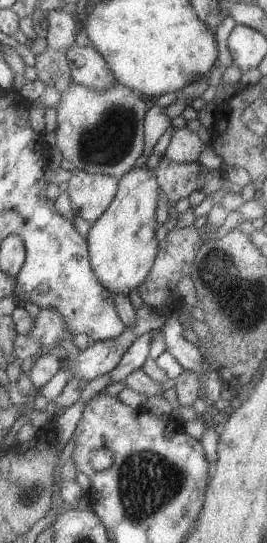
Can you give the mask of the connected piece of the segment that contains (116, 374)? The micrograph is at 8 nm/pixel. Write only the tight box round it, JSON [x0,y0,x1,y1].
[106,331,153,383]

